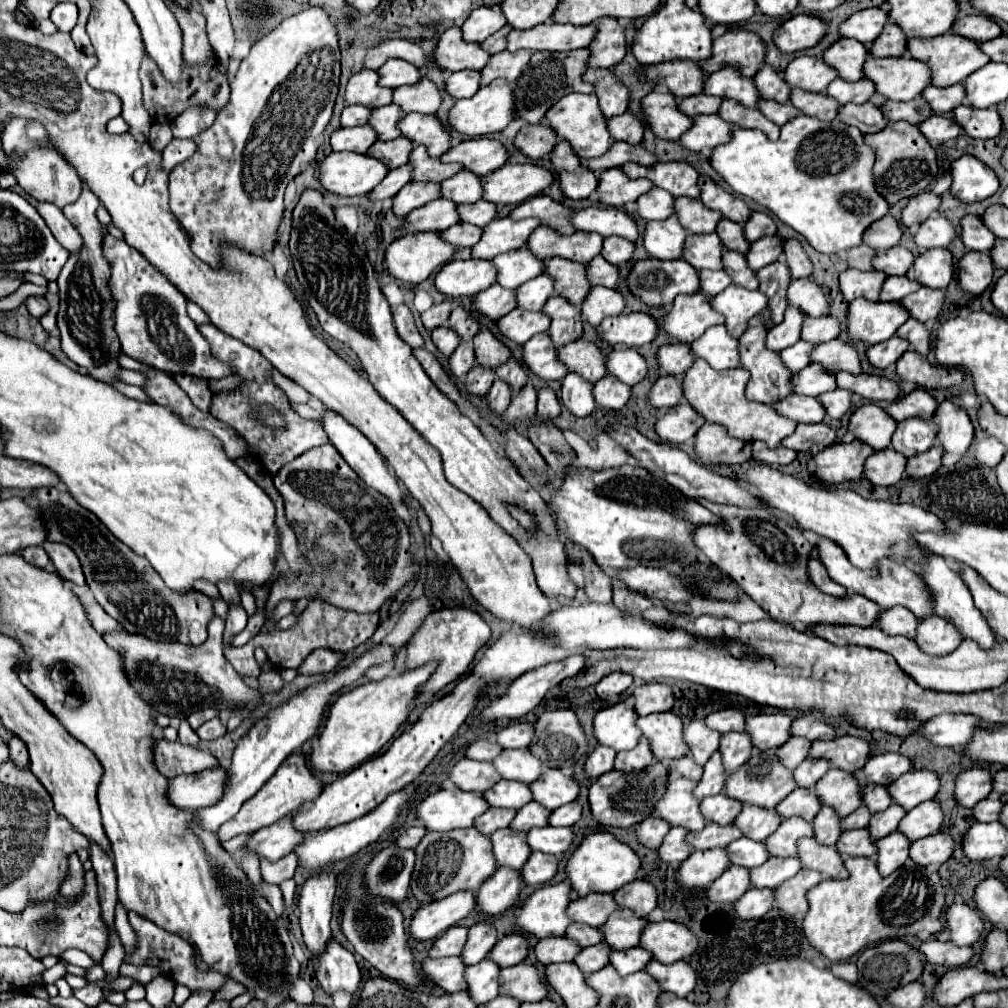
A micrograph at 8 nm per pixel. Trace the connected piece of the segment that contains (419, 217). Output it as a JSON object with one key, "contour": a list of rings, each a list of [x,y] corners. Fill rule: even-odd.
{"contour":[[[447,199],[429,201],[423,207],[413,209],[405,217],[405,225],[401,227],[401,235],[407,233],[423,233],[423,231],[445,231],[447,227],[459,223],[457,219],[457,205],[449,203]]]}

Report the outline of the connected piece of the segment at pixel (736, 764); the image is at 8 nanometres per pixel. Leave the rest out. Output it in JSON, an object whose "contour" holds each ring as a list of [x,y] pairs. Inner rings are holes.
{"contour":[[[725,733],[721,735],[721,743],[719,743],[719,753],[723,759],[723,769],[727,773],[737,771],[749,757],[751,757],[751,743],[749,743],[749,735],[743,733]]]}

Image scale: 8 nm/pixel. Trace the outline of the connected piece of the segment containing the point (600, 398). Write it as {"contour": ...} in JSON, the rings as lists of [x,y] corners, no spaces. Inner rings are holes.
{"contour":[[[605,375],[593,385],[593,397],[595,403],[605,409],[621,409],[631,395],[631,387],[625,387],[625,383],[619,383],[611,375]]]}

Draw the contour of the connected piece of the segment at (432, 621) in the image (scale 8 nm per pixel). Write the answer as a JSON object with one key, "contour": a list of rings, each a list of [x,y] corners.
{"contour":[[[447,607],[433,611],[423,625],[417,629],[417,633],[409,639],[405,645],[405,667],[413,669],[429,661],[439,661],[439,667],[435,675],[423,685],[423,693],[437,693],[447,683],[459,679],[469,671],[469,665],[473,663],[477,651],[491,639],[489,625],[481,619],[481,615],[469,607]]]}

